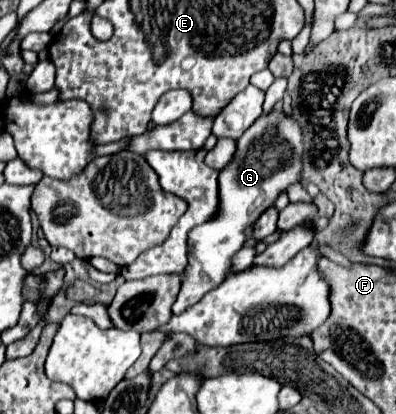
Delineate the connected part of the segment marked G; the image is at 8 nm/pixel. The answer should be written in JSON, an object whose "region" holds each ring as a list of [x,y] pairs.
{"region":[[[271,111],[269,115],[261,115],[239,139],[237,139],[237,153],[233,161],[219,173],[219,213],[213,221],[205,225],[197,225],[189,233],[189,265],[183,275],[183,285],[179,291],[177,301],[173,303],[173,313],[179,315],[183,313],[189,305],[195,305],[205,293],[215,289],[223,279],[225,273],[231,265],[231,257],[243,247],[245,235],[243,229],[257,221],[259,215],[271,207],[281,191],[289,187],[289,183],[295,183],[301,179],[301,153],[303,153],[303,143],[301,143],[301,129],[293,117],[285,117],[283,113]]]}

